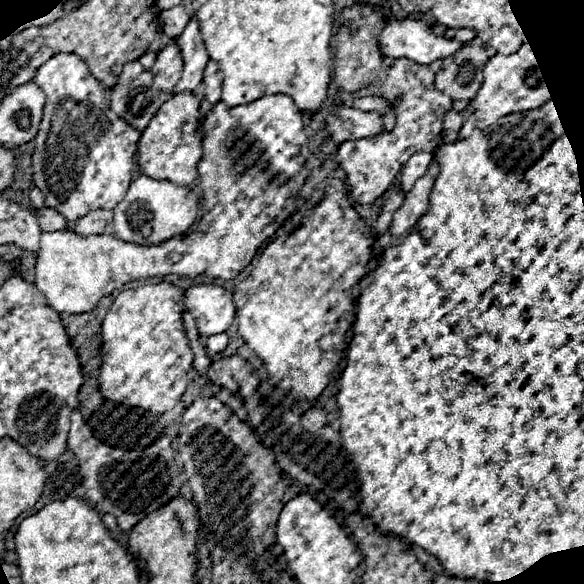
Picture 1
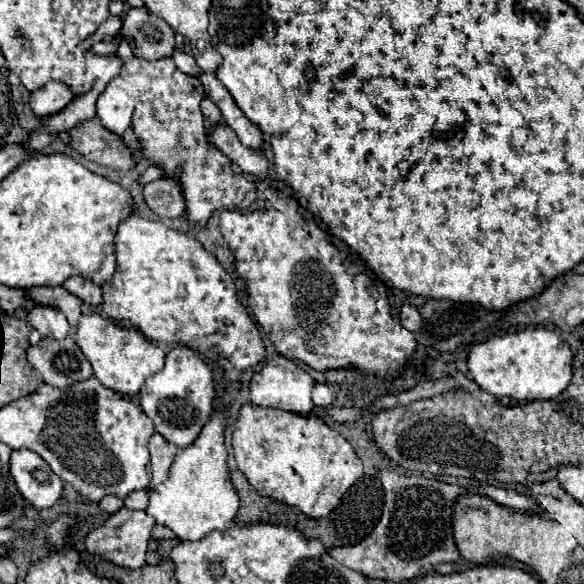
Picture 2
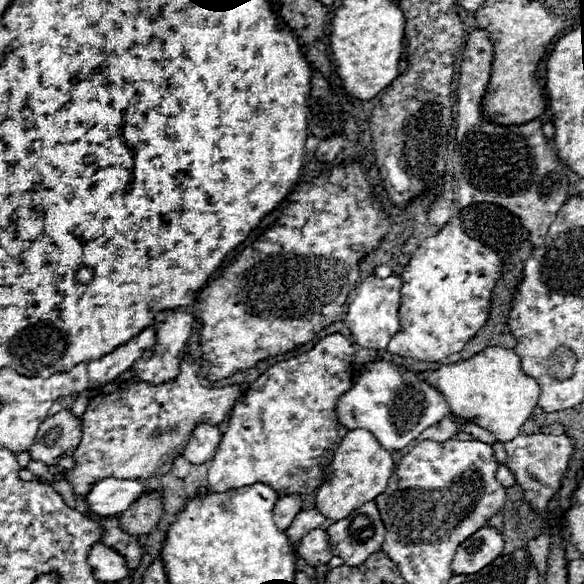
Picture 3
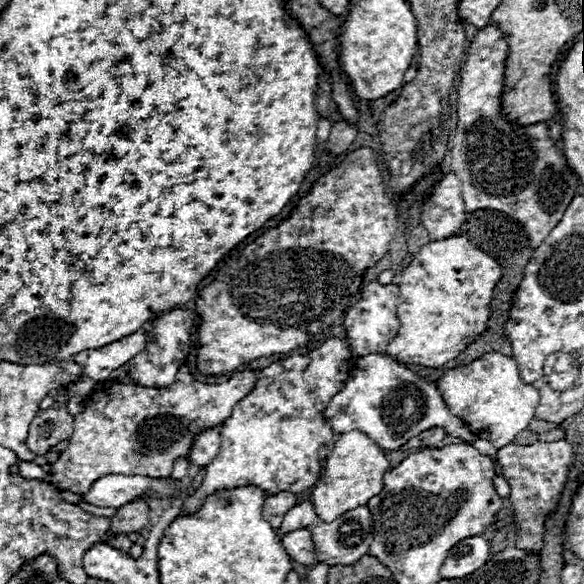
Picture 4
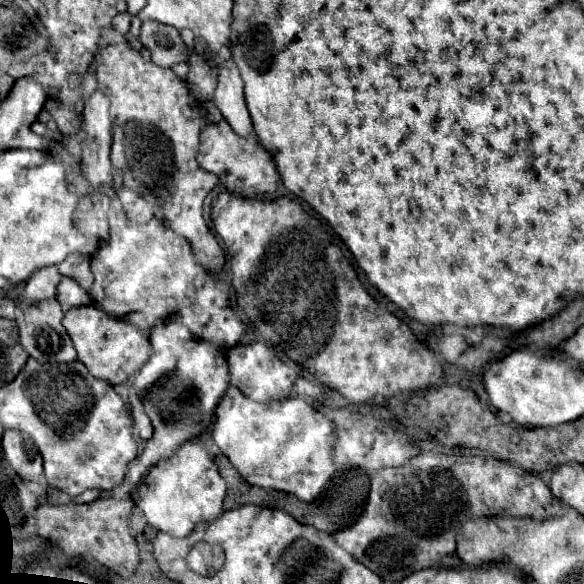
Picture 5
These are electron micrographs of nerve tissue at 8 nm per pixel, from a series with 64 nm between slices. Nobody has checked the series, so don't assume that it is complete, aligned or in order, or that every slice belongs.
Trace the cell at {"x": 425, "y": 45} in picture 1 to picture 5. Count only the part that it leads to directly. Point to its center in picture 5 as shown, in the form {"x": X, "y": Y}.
{"x": 92, "y": 217}

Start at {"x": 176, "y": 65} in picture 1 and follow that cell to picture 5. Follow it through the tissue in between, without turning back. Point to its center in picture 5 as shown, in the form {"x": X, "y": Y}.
{"x": 43, "y": 284}

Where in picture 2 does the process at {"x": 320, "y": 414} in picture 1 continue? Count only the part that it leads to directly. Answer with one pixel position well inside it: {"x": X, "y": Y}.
{"x": 411, "y": 320}

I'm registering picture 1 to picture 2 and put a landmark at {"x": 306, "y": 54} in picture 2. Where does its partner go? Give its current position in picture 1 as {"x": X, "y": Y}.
{"x": 508, "y": 225}

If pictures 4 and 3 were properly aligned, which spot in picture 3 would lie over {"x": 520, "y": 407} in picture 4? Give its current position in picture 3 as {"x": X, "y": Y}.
{"x": 523, "y": 400}

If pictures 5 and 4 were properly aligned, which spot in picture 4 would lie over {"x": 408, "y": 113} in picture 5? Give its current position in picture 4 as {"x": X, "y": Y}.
{"x": 109, "y": 182}

